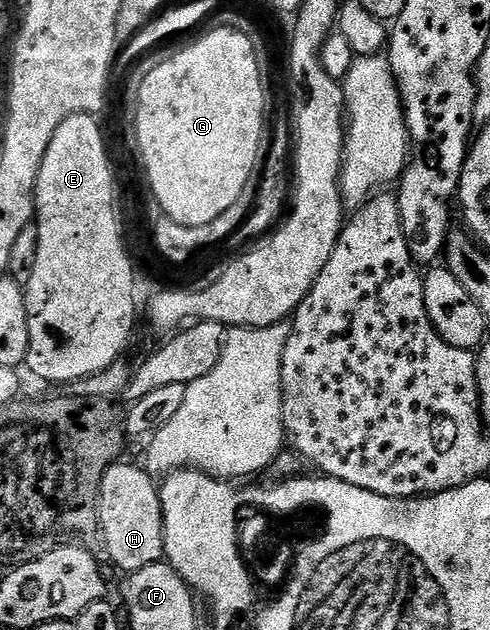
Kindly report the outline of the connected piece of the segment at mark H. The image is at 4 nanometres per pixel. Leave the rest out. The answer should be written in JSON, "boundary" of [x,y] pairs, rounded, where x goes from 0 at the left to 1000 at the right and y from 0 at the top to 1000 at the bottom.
{"boundary":[[[224,738],[214,749],[206,767],[200,794],[202,841],[206,865],[216,868],[224,890],[241,903],[251,903],[251,911],[263,913],[286,906],[304,897],[324,895],[339,883],[339,819],[331,814],[331,784],[327,770],[316,759],[298,749],[296,743],[273,738]]]}

